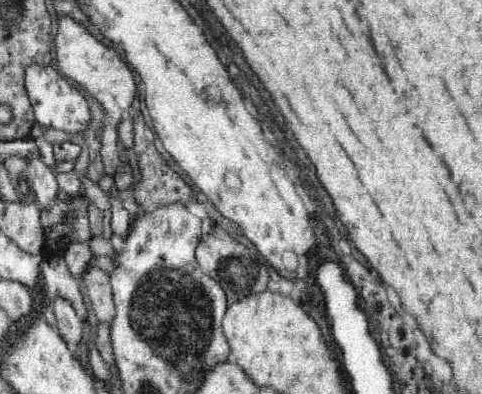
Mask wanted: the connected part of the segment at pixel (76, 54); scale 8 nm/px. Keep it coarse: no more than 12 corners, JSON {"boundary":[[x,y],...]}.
{"boundary":[[60,19],[59,72],[120,121],[137,91],[132,71],[92,29]]}

